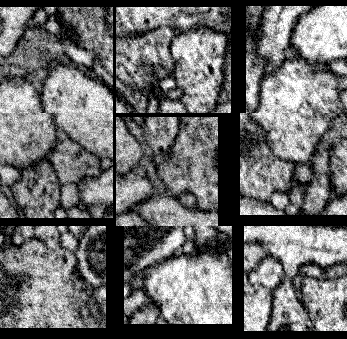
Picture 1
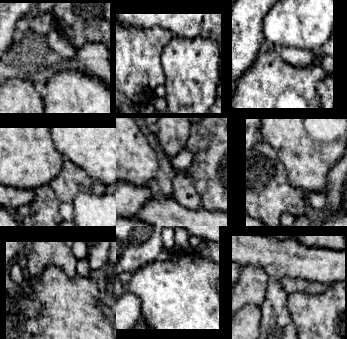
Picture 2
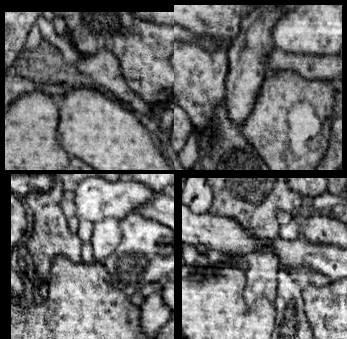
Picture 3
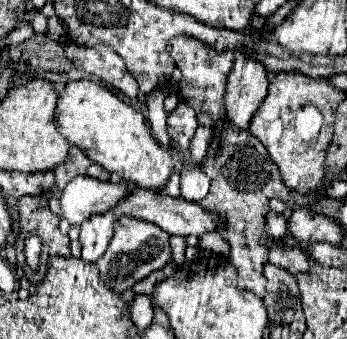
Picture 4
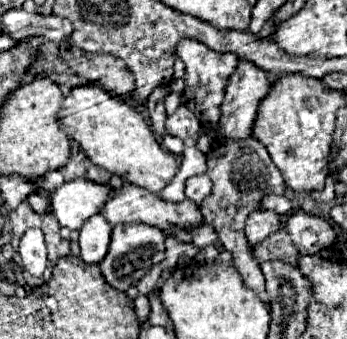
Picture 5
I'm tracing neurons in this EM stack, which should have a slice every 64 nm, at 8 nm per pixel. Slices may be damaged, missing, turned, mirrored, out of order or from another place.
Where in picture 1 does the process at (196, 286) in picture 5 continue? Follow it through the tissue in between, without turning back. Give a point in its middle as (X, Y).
(207, 303)

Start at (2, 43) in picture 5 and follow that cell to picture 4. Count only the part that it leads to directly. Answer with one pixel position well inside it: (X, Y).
(23, 33)

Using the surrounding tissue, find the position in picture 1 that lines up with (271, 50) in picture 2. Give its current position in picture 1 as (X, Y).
(299, 62)

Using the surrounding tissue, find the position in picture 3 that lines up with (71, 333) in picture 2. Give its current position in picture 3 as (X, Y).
(79, 324)

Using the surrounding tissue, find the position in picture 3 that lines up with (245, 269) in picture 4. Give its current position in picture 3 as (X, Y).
(256, 275)

